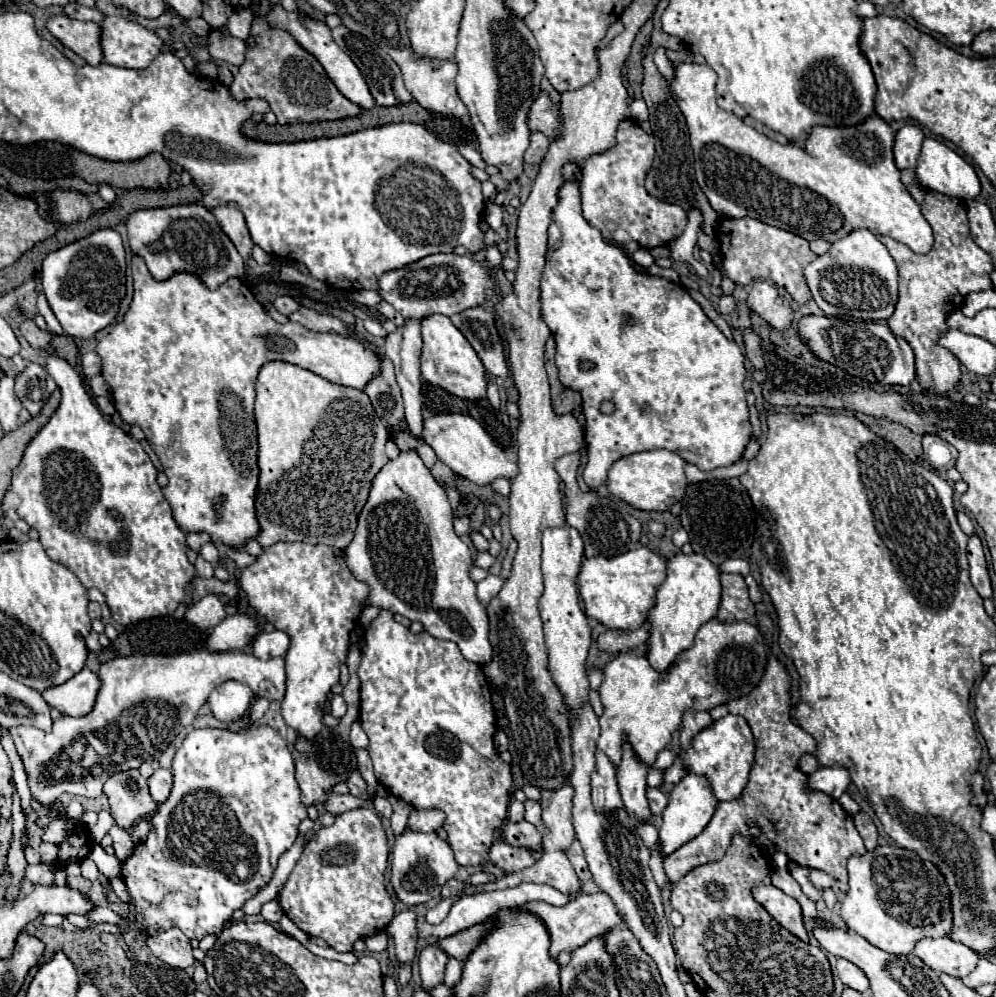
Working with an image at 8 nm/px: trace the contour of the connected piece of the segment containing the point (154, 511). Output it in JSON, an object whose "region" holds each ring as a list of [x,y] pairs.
{"region":[[[48,353],[44,369],[56,381],[56,385],[60,387],[62,399],[60,399],[60,405],[58,405],[56,413],[50,417],[50,421],[28,443],[28,447],[24,449],[22,461],[14,469],[10,491],[14,491],[20,497],[20,505],[16,509],[18,511],[18,517],[24,519],[30,527],[34,527],[38,531],[40,543],[42,543],[42,547],[46,549],[46,553],[48,553],[48,557],[52,561],[58,561],[60,565],[68,567],[86,589],[92,589],[94,587],[94,589],[98,589],[106,597],[106,605],[110,607],[110,613],[112,613],[112,617],[114,617],[116,623],[120,623],[120,625],[132,625],[132,623],[144,621],[144,619],[154,619],[154,617],[162,617],[162,615],[172,613],[182,603],[184,585],[190,583],[190,579],[196,575],[196,571],[194,571],[194,565],[188,563],[188,557],[186,557],[186,535],[176,525],[176,521],[172,517],[172,509],[170,509],[168,501],[164,499],[162,489],[156,483],[156,467],[152,465],[150,457],[146,455],[146,451],[142,449],[142,445],[138,441],[134,441],[120,427],[116,427],[114,423],[110,423],[110,421],[106,421],[102,417],[100,409],[92,403],[92,397],[86,393],[80,375],[74,371],[74,367],[66,359],[60,359],[58,355]]]}

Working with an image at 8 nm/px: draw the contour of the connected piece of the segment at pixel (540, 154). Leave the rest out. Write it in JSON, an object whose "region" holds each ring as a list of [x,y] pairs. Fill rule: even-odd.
{"region":[[[534,133],[530,137],[530,147],[524,153],[524,161],[530,163],[530,165],[540,167],[544,157],[546,157],[546,153],[548,153],[548,145],[550,145],[550,141],[542,133]]]}

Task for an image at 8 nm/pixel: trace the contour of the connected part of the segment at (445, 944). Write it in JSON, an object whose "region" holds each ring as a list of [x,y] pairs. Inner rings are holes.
{"region":[[[490,923],[482,925],[474,925],[470,929],[464,929],[462,933],[456,933],[454,937],[446,937],[446,939],[438,939],[438,945],[442,945],[442,949],[450,955],[456,957],[458,961],[466,959],[466,953],[470,953],[470,949],[474,949],[474,941],[478,941],[478,937],[482,937],[482,929],[488,929]]]}

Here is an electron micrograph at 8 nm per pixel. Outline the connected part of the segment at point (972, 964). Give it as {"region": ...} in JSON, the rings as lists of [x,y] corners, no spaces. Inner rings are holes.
{"region":[[[950,937],[942,939],[922,939],[912,951],[920,957],[928,967],[938,973],[946,973],[952,977],[964,977],[976,969],[980,957],[976,951],[966,947],[964,943],[952,941]]]}

